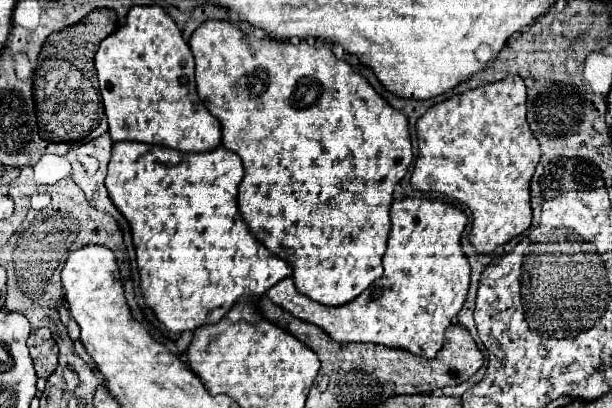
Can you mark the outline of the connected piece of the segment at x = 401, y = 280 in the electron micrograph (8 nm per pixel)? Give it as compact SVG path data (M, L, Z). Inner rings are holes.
M442 199L394 201L390 217L392 233L384 255L384 277L376 279L354 301L340 307L316 303L296 291L292 277L276 283L268 297L294 317L324 329L334 341L378 343L432 359L442 349L444 331L462 309L468 293L470 265L460 249L460 235L468 217L460 207Z

